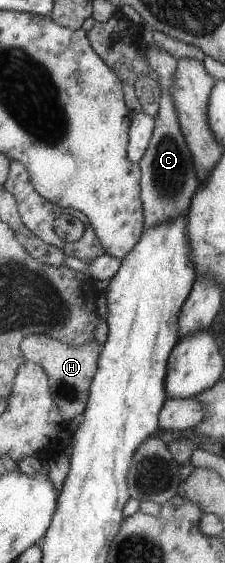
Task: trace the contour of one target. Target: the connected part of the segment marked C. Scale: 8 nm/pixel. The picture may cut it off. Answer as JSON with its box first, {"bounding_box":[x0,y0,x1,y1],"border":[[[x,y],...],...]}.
{"bounding_box":[139,44,198,229],"border":[[[152,44],[146,45],[145,60],[160,79],[161,95],[157,115],[153,118],[153,131],[146,150],[139,160],[141,178],[141,211],[143,228],[147,229],[158,223],[171,221],[182,215],[189,207],[189,200],[198,187],[197,176],[194,172],[188,147],[181,133],[173,102],[169,93],[176,59],[164,50]]]}

